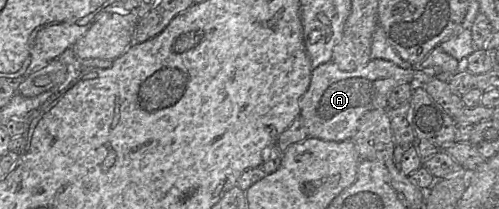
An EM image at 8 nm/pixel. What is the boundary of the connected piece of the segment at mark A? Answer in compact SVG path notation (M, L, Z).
M371 59L354 71L343 71L330 61L312 71L309 87L299 101L300 117L308 137L336 142L350 140L367 112L388 108L388 97L393 88L404 83L426 85L435 77L433 70L403 69L385 59Z

